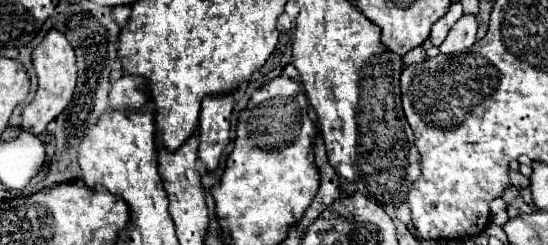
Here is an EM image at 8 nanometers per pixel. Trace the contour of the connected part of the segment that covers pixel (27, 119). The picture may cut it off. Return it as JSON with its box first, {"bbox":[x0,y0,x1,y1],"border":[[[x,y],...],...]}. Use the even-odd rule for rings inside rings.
{"bbox":[20,30,76,136],"border":[[[50,30],[46,34],[46,38],[42,40],[42,44],[32,52],[32,64],[34,64],[34,72],[38,78],[38,90],[36,90],[34,100],[22,110],[20,128],[24,132],[40,136],[46,130],[48,122],[52,122],[66,108],[66,104],[72,98],[74,86],[76,86],[76,56],[74,56],[74,50],[68,44],[68,40],[60,32]]]}

